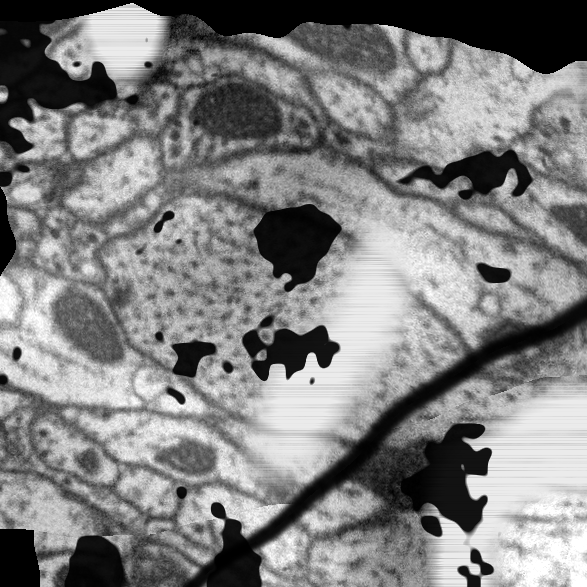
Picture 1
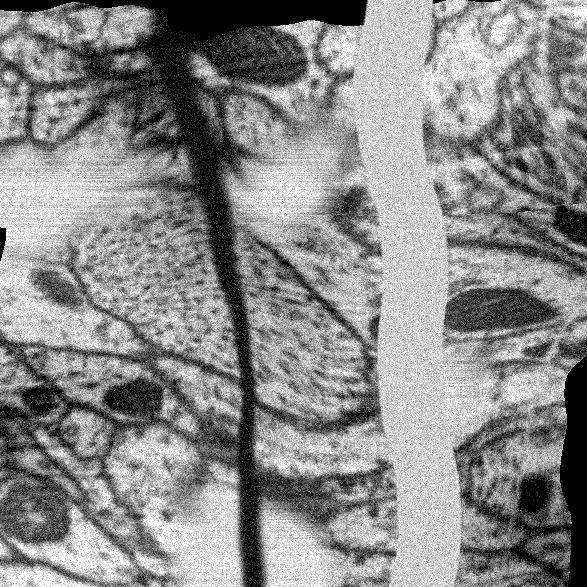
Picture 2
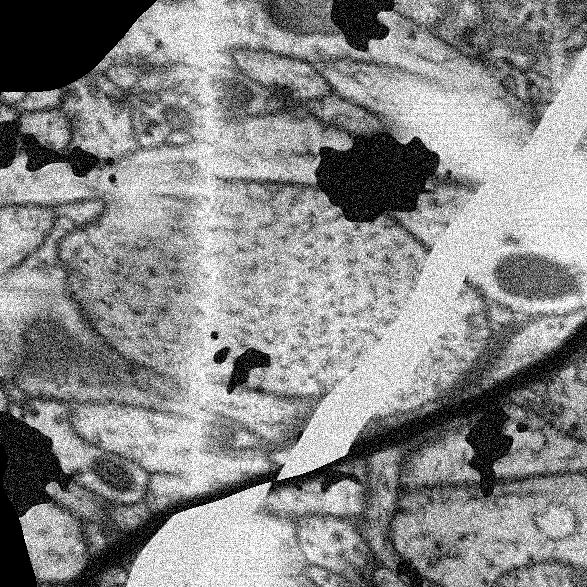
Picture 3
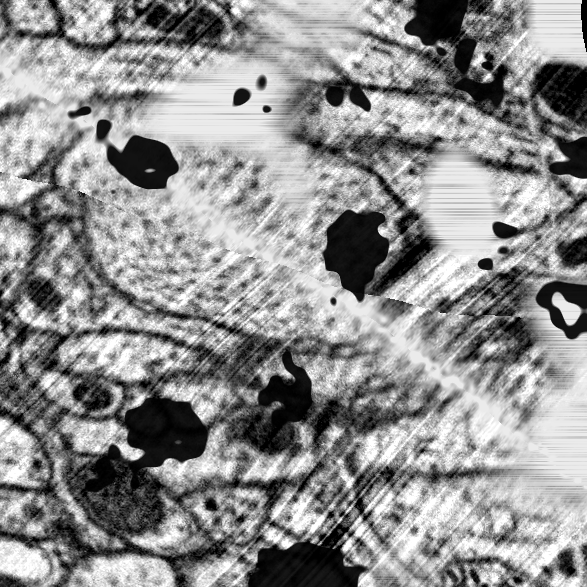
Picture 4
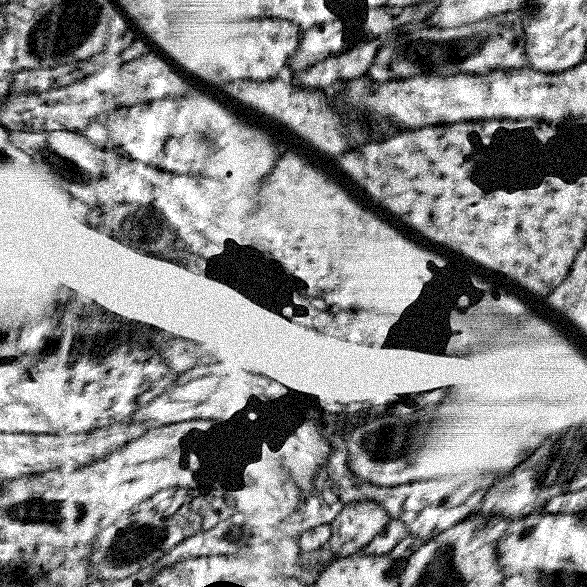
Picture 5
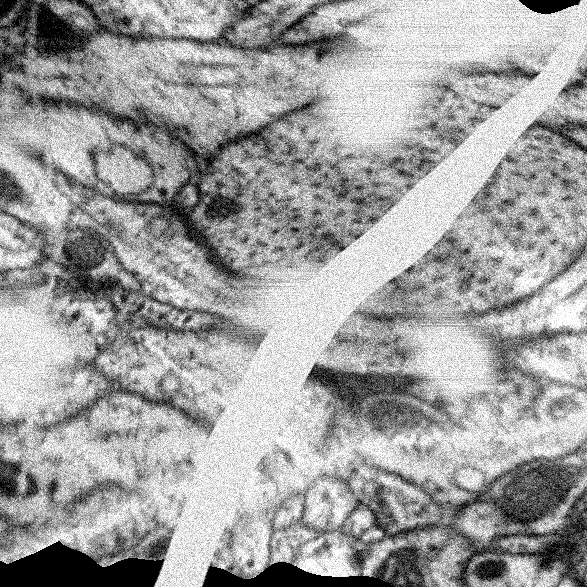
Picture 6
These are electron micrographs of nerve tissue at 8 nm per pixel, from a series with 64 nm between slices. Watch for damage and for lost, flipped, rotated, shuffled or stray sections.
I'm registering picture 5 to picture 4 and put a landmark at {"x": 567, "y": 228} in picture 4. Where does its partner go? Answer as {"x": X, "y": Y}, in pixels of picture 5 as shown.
{"x": 96, "y": 158}

